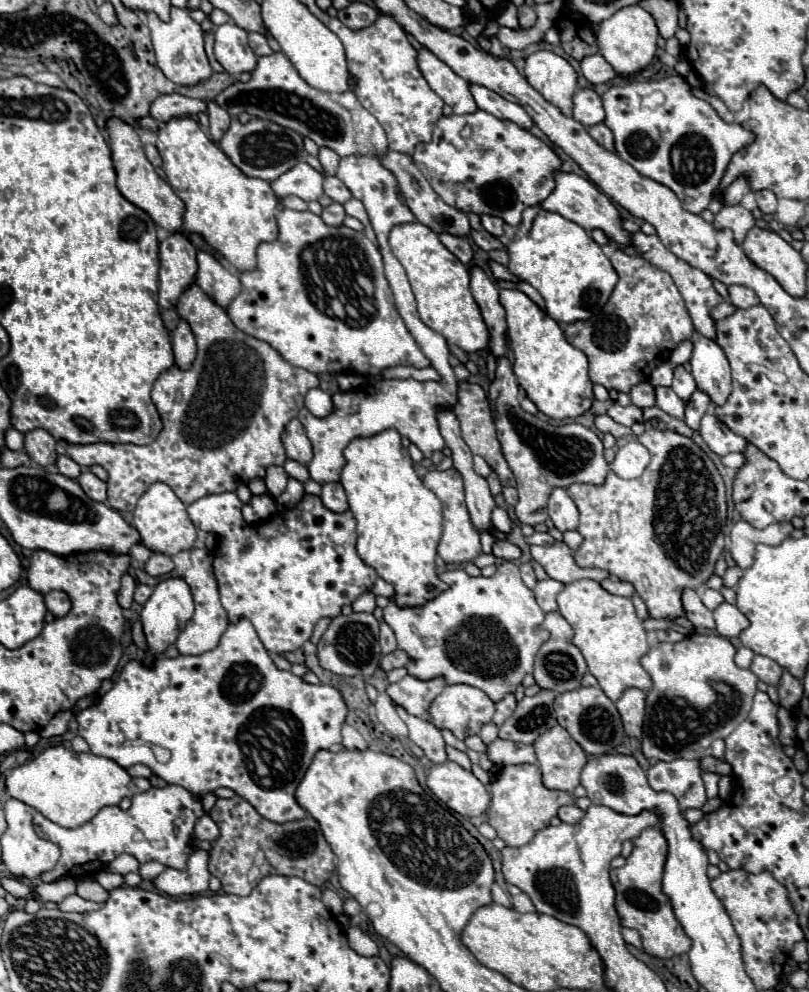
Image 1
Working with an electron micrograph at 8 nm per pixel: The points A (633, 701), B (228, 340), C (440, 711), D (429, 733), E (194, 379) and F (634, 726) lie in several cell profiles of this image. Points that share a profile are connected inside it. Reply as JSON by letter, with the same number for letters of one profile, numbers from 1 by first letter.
{"A":1,"B":2,"C":3,"D":4,"E":2,"F":1}

